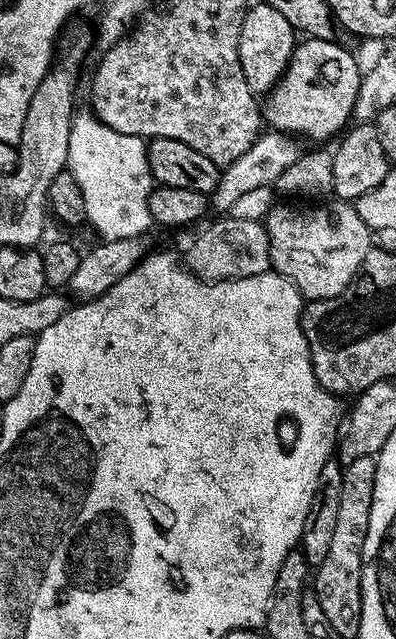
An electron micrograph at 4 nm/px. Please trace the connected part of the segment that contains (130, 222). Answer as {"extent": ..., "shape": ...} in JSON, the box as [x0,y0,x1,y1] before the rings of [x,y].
{"extent":[68,112,155,241],"shape":[[[75,112],[73,124],[70,126],[68,139],[68,171],[80,183],[80,191],[84,191],[86,204],[86,221],[94,221],[94,229],[102,241],[115,241],[129,237],[141,238],[142,233],[152,229],[154,219],[150,214],[150,191],[155,188],[154,176],[150,174],[150,164],[146,154],[147,142],[136,135],[124,135],[120,131],[112,131],[104,122],[99,121],[93,112]]]}

